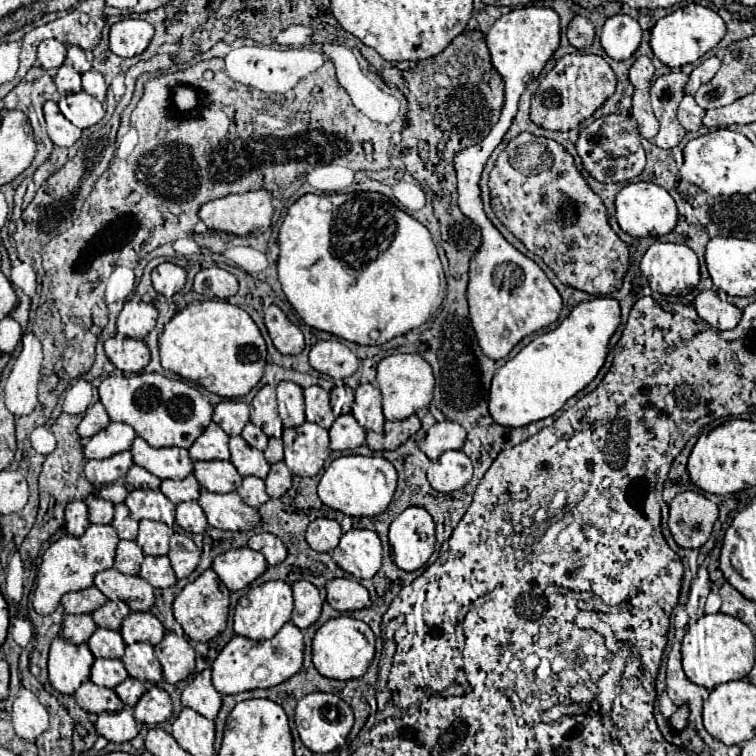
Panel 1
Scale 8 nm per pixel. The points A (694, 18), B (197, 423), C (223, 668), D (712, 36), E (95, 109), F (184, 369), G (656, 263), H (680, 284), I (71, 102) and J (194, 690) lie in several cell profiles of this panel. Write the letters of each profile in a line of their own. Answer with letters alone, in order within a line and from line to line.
A D
B
C
E I
F
G H
J

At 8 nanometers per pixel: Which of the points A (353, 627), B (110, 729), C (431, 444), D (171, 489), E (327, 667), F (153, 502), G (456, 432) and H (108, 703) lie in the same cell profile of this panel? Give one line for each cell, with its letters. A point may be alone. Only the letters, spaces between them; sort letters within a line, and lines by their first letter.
A E
B
C G
D
F
H

